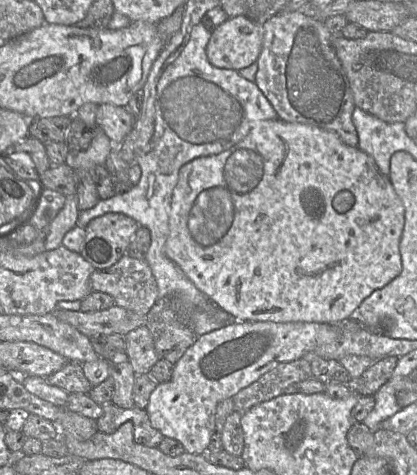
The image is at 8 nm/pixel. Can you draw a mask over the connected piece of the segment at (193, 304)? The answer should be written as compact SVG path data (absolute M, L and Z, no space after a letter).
M202 22L195 25L187 45L158 81L154 135L150 151L137 160L142 171L139 182L128 191L109 199L100 199L94 207L80 211L77 220L77 226L86 228L99 216L121 213L148 228L151 245L146 261L157 283L158 298L178 295L190 310L194 310L190 313L190 326L198 337L229 323L220 323L214 318L214 312L209 312L209 307L218 306L199 291L165 253L171 198L180 168L195 158L230 149L245 138L257 123L278 119L277 112L255 82L246 80L238 71L217 68L208 61L206 48L211 34Z

